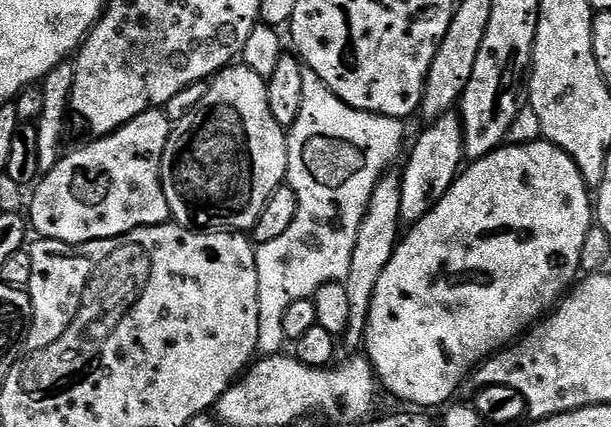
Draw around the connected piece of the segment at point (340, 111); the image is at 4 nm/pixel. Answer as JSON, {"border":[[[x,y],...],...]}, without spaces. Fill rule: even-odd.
{"border":[[[303,68],[304,103],[300,103],[300,115],[294,125],[289,126],[288,171],[286,181],[298,200],[296,219],[292,227],[284,231],[272,243],[264,243],[256,252],[256,271],[260,279],[260,339],[258,353],[278,355],[287,344],[282,320],[284,311],[296,303],[296,299],[313,298],[321,287],[334,282],[345,282],[349,273],[350,251],[356,247],[357,232],[365,217],[373,189],[398,156],[401,158],[402,140],[406,129],[396,117],[381,117],[375,113],[365,113],[344,103],[316,75],[316,71]]]}

